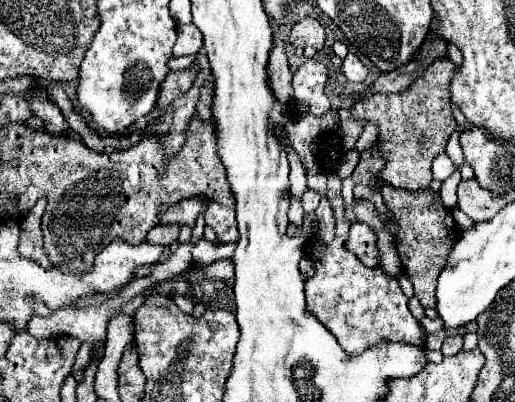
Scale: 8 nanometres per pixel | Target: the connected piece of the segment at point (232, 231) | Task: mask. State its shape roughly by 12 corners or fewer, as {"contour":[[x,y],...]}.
{"contour":[[209,203],[205,223],[225,245],[239,239],[235,209]]}

